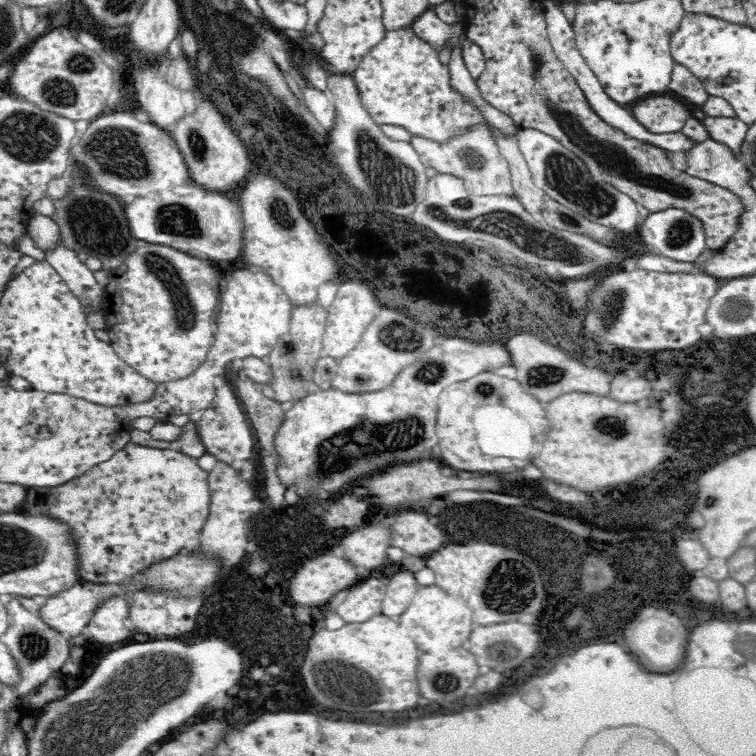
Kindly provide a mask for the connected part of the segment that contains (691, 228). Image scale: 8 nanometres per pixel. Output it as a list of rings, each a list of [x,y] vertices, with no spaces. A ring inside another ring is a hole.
[[[677,208],[650,213],[644,224],[638,228],[636,236],[638,240],[642,240],[641,243],[649,253],[665,256],[676,262],[693,263],[705,249],[704,230],[701,228],[700,221]]]

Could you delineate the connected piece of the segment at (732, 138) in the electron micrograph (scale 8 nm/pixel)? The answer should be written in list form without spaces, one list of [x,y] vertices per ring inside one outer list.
[[[707,116],[702,120],[710,138],[728,145],[739,157],[739,148],[749,126],[738,117],[724,118]]]

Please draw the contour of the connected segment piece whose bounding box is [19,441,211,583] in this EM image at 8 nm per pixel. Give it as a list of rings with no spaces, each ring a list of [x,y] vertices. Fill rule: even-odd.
[[[128,441],[108,460],[91,466],[76,478],[57,487],[46,487],[44,496],[40,496],[40,490],[36,490],[30,502],[30,492],[27,492],[27,498],[19,510],[50,513],[74,529],[82,561],[81,580],[119,583],[152,561],[175,555],[182,549],[194,549],[200,543],[211,502],[208,476],[209,472],[200,467],[195,458],[183,452],[150,448]],[[42,497],[46,506],[40,508]]]

